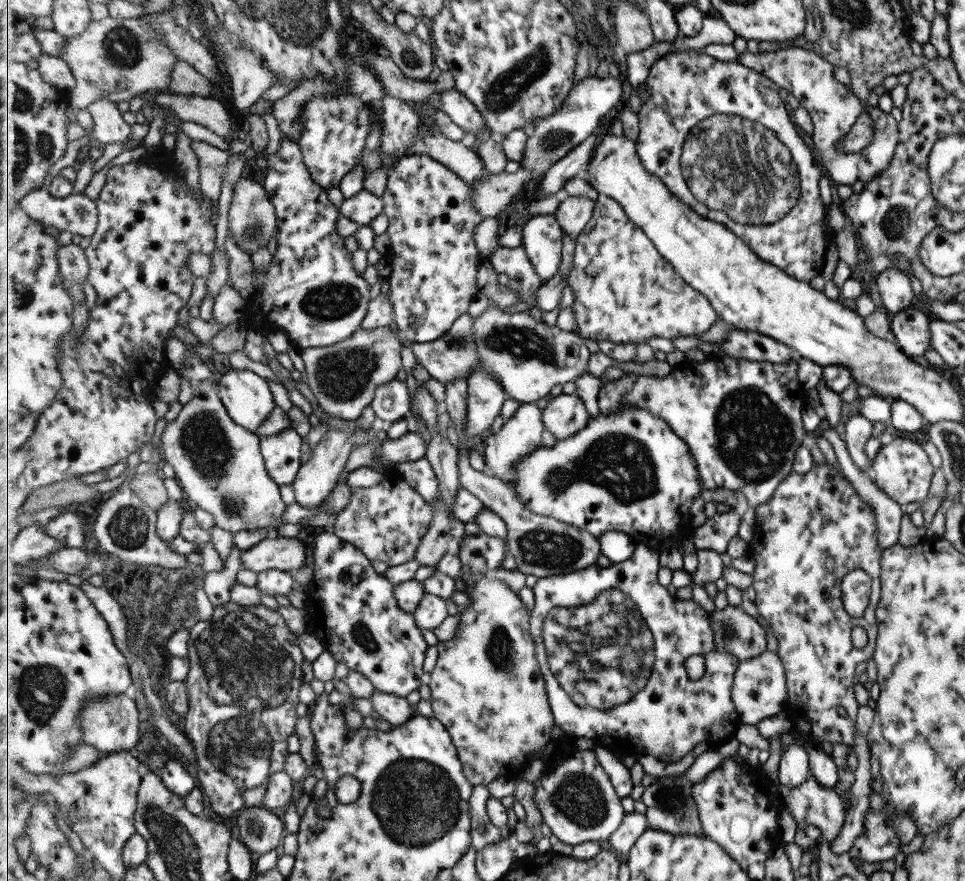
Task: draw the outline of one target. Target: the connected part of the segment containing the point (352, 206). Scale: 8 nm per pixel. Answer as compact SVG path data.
M363 190L357 196L346 199L340 207L340 212L354 222L357 222L360 227L371 225L379 214L384 212L385 204L382 198Z

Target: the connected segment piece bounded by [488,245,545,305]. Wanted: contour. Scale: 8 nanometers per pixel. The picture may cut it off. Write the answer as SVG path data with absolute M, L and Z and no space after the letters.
M523 245L517 248L498 247L488 260L497 273L508 276L507 286L518 290L525 302L537 305L536 292L545 282L529 261Z

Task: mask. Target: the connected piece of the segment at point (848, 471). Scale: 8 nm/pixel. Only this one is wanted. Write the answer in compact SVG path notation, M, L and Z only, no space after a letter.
M824 429L821 436L831 444L844 478L852 485L852 488L862 500L873 509L876 518L878 547L883 550L897 543L902 515L899 505L882 490L879 490L875 483L869 479L866 472L861 472L855 464L852 464L846 444L839 439L834 429Z

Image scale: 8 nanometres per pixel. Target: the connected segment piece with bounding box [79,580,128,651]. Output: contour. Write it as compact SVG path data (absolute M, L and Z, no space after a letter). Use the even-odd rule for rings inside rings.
M83 581L79 585L85 594L94 602L98 611L105 617L113 633L116 645L122 651L127 650L127 618L123 607L117 604L117 600L111 596L109 591L103 586L97 587L88 581Z

